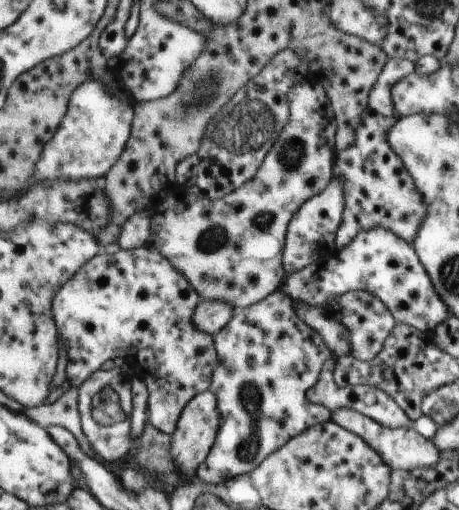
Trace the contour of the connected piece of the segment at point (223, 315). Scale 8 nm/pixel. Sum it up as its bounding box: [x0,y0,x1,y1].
[193,299,234,336]

